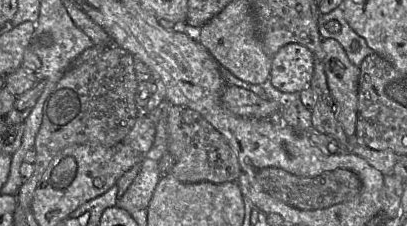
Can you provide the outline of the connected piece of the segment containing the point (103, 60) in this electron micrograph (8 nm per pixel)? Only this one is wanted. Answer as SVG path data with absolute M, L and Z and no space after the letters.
M113 44L96 57L80 65L72 65L57 82L44 104L42 123L36 135L34 173L23 182L16 195L19 206L31 208L34 192L44 172L53 158L64 148L72 145L111 147L123 141L140 111L135 103L135 92L139 81L135 75L133 61L134 58L129 52Z

